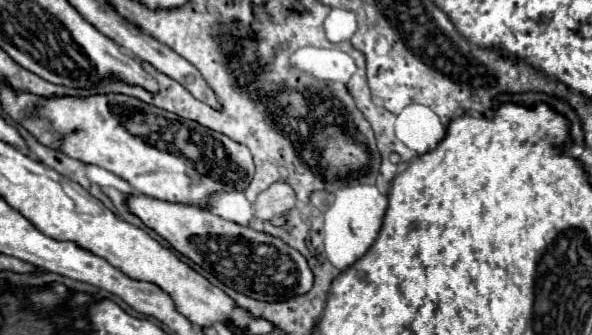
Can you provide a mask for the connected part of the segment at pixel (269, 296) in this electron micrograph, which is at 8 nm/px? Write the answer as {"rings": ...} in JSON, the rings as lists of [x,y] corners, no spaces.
{"rings":[[[142,193],[130,195],[126,205],[130,213],[134,213],[148,229],[166,239],[180,255],[188,257],[198,267],[212,273],[220,283],[238,293],[260,301],[286,301],[312,289],[314,275],[306,259],[280,237],[226,221],[200,205],[168,203]]]}

